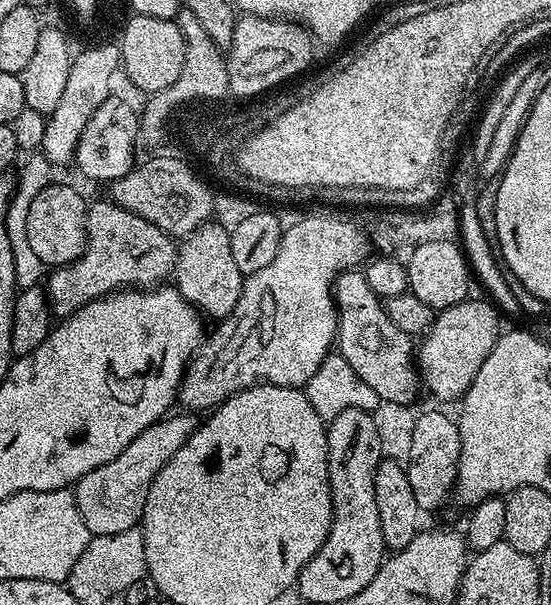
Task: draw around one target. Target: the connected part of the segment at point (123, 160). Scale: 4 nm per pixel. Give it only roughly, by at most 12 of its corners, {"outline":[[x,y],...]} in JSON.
{"outline":[[109,96],[78,140],[74,166],[117,182],[137,161],[138,110]]}

